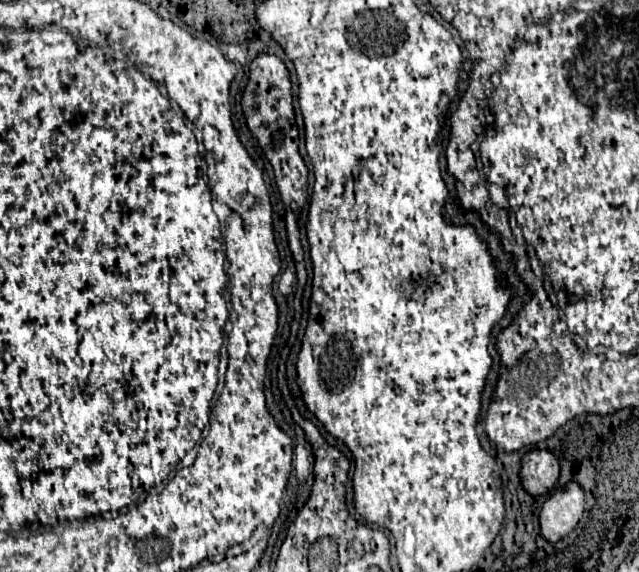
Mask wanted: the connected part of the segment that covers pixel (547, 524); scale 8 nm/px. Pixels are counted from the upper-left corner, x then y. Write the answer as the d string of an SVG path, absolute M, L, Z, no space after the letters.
M576 482L556 490L540 510L540 536L558 542L576 528L584 512L584 492Z

